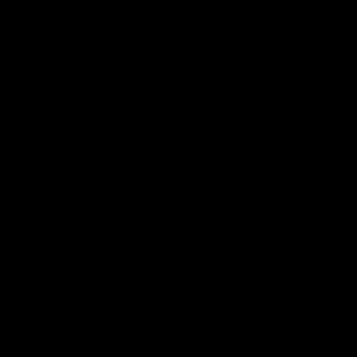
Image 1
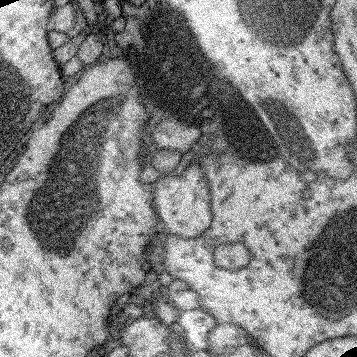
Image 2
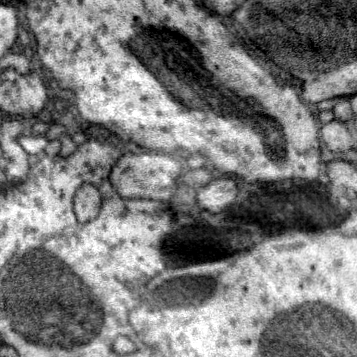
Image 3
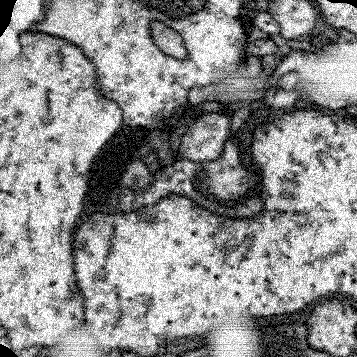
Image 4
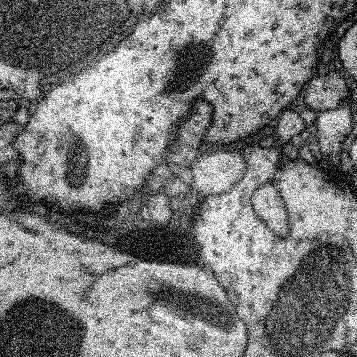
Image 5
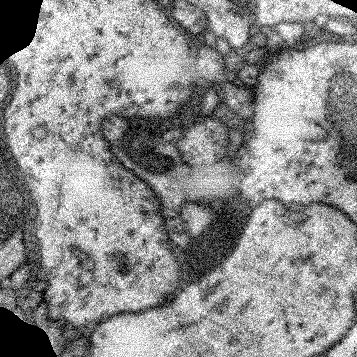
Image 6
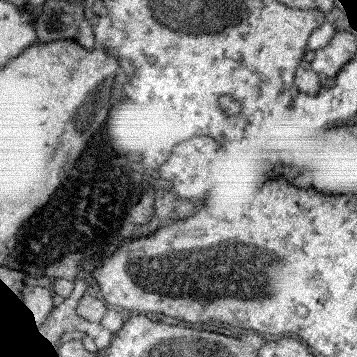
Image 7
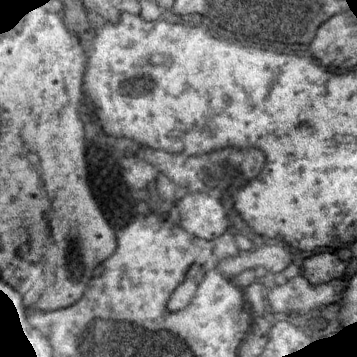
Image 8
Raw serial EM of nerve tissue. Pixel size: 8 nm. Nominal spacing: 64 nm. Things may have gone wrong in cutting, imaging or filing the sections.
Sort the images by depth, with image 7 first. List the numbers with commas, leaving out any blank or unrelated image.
7, 2, 3, 5, 8, 6, 4

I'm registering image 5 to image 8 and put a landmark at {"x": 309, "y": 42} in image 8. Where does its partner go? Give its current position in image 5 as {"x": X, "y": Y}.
{"x": 127, "y": 6}

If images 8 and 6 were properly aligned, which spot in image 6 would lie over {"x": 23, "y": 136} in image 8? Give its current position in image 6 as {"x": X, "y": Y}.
{"x": 212, "y": 343}

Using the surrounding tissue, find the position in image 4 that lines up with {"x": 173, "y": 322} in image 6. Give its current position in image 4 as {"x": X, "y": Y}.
{"x": 55, "y": 243}

